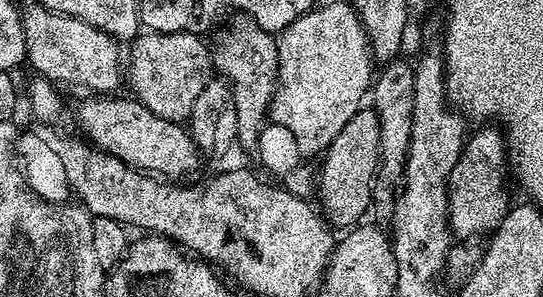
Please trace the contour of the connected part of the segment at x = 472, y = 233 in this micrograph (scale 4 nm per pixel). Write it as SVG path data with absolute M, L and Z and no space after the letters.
M494 126L479 128L482 128L479 132L469 133L450 175L446 219L450 222L451 233L458 238L482 238L493 234L512 207L510 192L506 189L508 149L503 133Z

